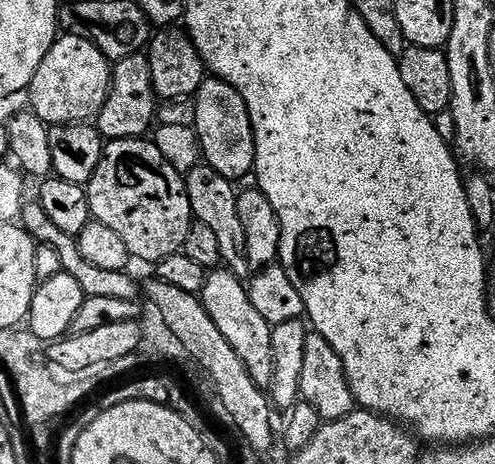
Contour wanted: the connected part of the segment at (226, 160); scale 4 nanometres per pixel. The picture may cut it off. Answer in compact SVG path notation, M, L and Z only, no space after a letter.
M206 79L195 93L197 124L195 131L204 159L216 172L226 178L241 176L253 168L257 147L253 141L254 117L244 95L240 96L229 84L221 80Z

